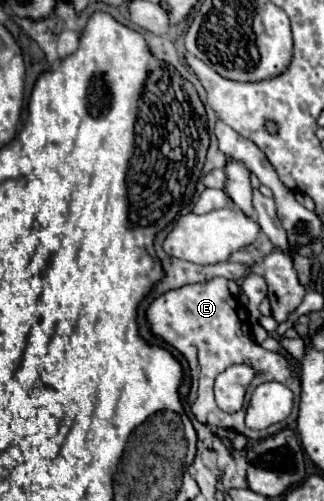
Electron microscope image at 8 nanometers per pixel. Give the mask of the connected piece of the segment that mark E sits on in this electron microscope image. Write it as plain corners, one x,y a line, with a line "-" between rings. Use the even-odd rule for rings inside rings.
212,278
212,280
200,282
200,284
186,284
184,288
176,288
172,292
166,292
166,294
158,296
148,306
146,320
148,320
150,332
154,336
158,336
160,340
164,340
166,344
174,346
188,360
190,370
194,370
192,374
198,378
198,396
196,396
196,402
192,406
192,412
194,412
198,422
208,424
212,428
230,428
230,430
236,430
238,434
244,434
246,438
268,438
268,436
280,432
282,428
286,428
290,422
296,420
298,402
300,402
300,378
294,372
294,368
292,368
292,364
286,356
282,356
280,352
268,352
250,338
248,312
228,292
228,280
226,278
-
184,330
186,330
186,334
184,334
-
238,362
250,362
260,372
256,376
256,380
252,380
248,396
262,382
280,382
280,384
284,384
286,388
292,390
294,410
282,422
282,426
270,426
266,430
256,432
256,430
246,428
246,424
244,424
246,408
240,410
240,412
228,414
228,412
222,412
216,406
214,394
212,394
214,380
220,372
224,372
228,366
238,364

